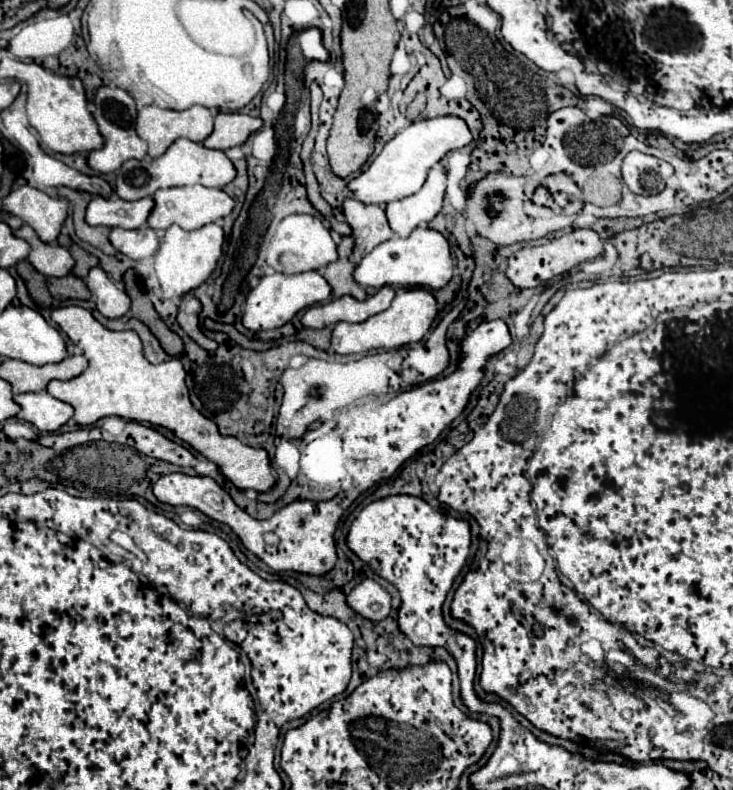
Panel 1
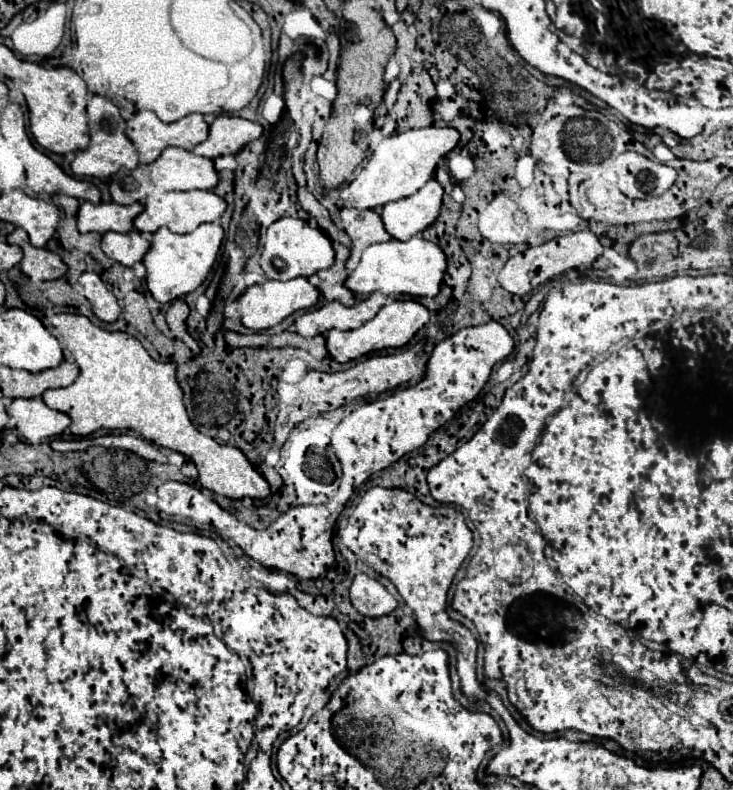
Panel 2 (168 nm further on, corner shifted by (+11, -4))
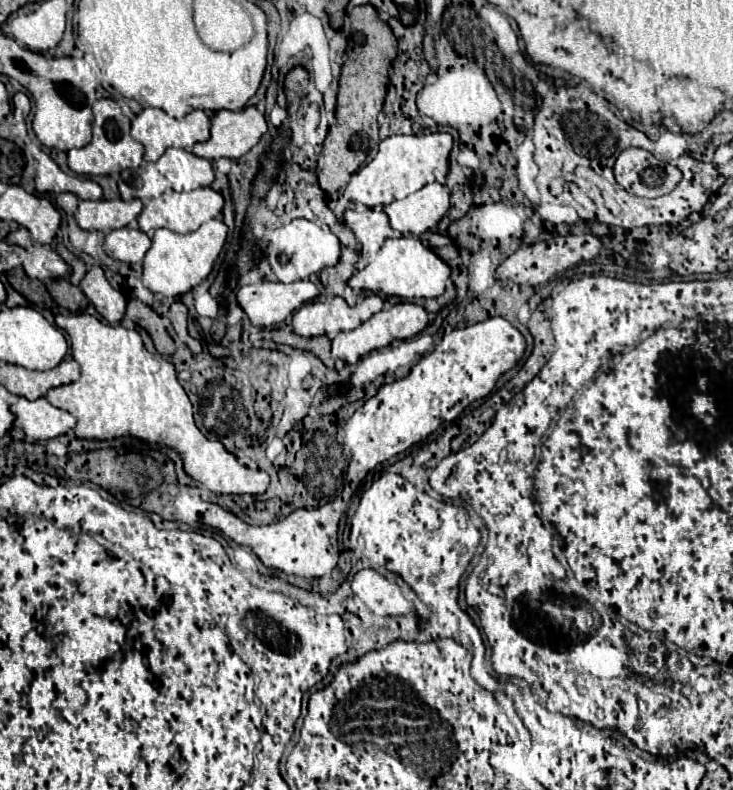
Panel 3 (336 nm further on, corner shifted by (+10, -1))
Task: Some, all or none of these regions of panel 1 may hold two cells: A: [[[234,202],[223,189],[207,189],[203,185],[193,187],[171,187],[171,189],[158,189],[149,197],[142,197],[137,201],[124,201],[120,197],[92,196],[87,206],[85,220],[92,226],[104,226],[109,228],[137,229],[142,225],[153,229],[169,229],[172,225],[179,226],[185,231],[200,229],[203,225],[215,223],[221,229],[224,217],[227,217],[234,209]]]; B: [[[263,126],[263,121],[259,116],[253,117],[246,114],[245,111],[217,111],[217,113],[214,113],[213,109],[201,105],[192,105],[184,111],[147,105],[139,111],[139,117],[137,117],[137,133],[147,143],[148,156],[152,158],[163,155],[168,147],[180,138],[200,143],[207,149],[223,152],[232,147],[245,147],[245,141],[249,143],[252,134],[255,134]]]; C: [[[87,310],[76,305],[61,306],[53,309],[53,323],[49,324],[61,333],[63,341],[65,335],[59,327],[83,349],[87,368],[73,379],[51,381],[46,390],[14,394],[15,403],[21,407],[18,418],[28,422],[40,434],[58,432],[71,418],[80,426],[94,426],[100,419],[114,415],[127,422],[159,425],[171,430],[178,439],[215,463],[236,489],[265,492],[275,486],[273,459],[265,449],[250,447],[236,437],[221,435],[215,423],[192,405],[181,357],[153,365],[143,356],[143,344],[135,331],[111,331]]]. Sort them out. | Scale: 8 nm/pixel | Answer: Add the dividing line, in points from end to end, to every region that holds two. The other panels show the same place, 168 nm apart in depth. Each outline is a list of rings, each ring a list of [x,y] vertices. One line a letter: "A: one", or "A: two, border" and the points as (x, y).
A: two, border (153, 195), (154, 207), (150, 211), (146, 223)
B: two, border (215, 113), (213, 116), (213, 128), (202, 143)
C: two, border (46, 389), (52, 396), (63, 400), (73, 409), (73, 417)

